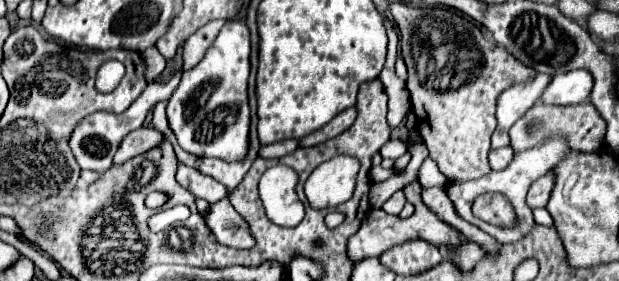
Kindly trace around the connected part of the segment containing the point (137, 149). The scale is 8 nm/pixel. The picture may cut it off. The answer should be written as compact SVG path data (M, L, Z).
M146 126L138 128L138 130L132 130L124 138L124 142L120 144L120 148L114 156L114 164L124 164L126 160L130 160L134 156L144 154L154 144L160 144L160 132L158 130L152 130L152 128L146 128Z

